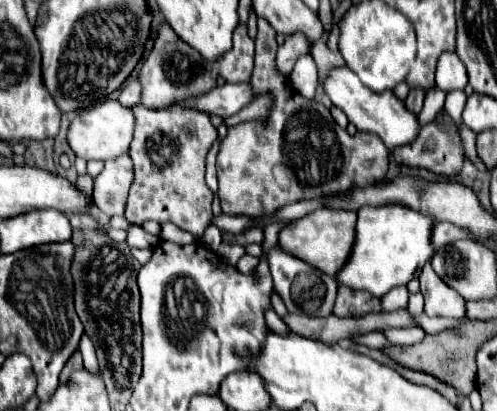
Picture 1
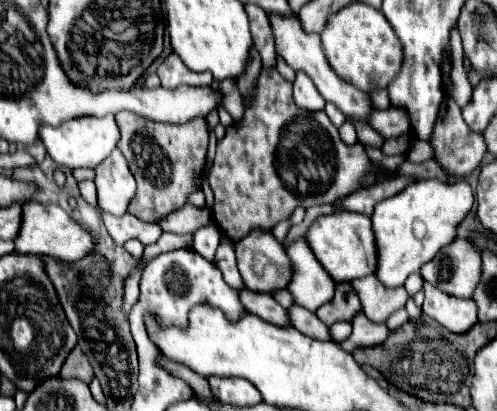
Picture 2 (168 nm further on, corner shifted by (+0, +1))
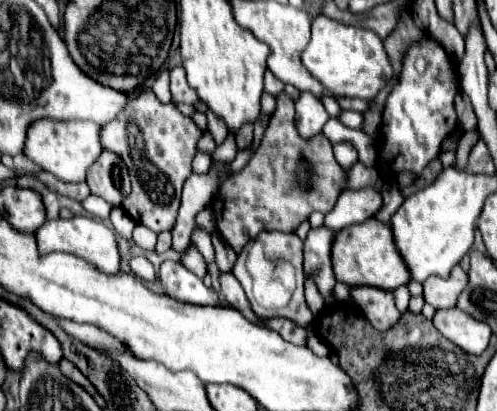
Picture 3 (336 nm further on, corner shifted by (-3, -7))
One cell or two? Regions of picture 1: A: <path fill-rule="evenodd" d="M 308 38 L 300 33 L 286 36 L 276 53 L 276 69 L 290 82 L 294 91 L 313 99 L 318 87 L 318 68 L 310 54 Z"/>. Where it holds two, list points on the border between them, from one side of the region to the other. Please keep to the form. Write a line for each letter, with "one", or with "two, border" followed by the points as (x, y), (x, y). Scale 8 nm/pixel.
A: two, border (309, 53), (303, 53), (295, 61), (287, 78)

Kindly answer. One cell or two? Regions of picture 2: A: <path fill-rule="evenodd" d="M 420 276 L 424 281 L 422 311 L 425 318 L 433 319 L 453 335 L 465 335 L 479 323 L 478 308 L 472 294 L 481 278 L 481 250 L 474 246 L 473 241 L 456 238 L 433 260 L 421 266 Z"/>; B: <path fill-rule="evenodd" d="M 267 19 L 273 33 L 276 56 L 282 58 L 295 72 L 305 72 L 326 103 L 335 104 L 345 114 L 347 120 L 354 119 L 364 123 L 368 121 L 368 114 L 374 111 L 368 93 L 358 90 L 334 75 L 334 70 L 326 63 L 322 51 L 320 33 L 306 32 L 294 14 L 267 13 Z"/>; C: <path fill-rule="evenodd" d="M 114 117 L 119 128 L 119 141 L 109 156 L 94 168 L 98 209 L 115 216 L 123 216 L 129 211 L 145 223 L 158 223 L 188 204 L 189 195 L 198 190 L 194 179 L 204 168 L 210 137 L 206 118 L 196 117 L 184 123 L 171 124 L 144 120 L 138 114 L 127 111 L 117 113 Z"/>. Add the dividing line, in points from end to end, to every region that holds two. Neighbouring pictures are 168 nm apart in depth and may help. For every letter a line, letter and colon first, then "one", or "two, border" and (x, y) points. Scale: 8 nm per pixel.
A: two, border (424, 283), (430, 283), (448, 295), (471, 298)
B: one
C: two, border (115, 147), (124, 157), (135, 181), (135, 192), (128, 202), (128, 210)

